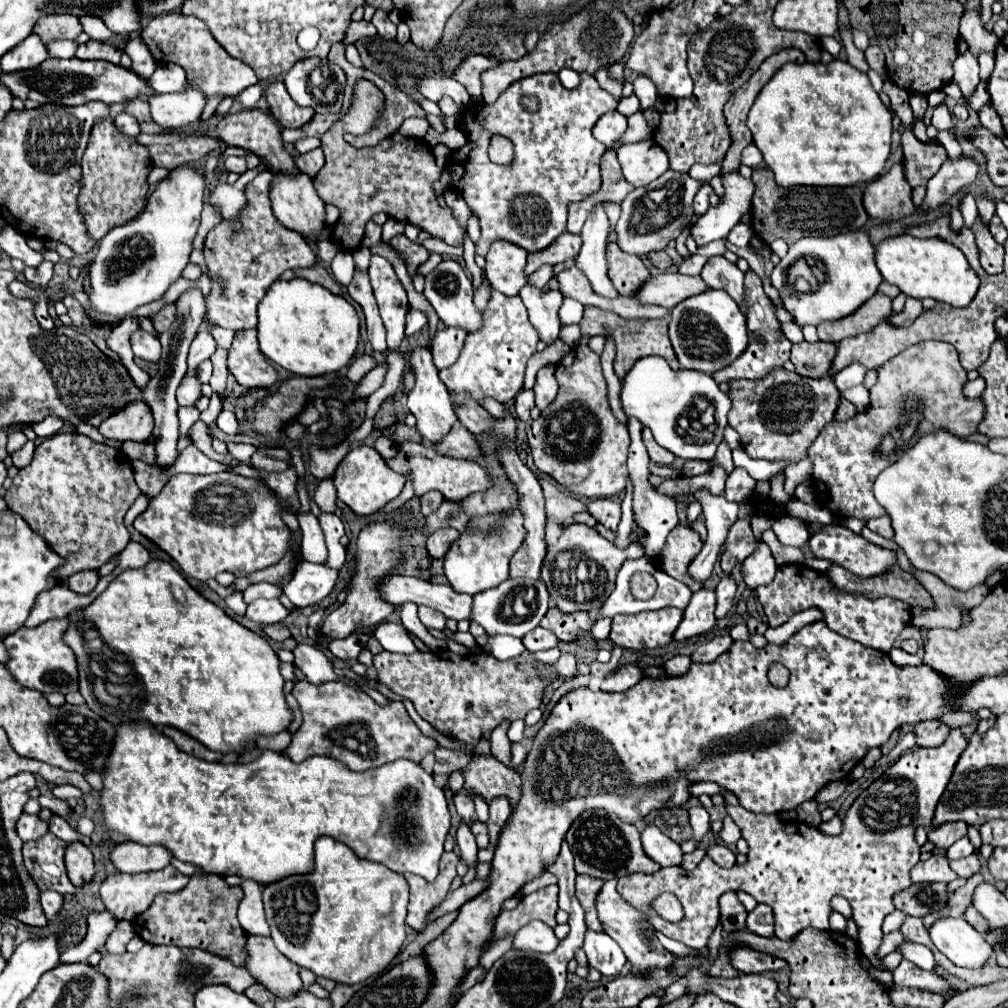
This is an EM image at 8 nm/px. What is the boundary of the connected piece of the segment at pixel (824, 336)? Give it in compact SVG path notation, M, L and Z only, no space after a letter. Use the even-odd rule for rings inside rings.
M876 292L868 302L864 302L864 306L860 306L860 310L856 310L856 314L836 322L820 322L818 338L826 342L840 342L846 336L856 336L872 330L876 324L888 318L888 314L892 314L892 298Z

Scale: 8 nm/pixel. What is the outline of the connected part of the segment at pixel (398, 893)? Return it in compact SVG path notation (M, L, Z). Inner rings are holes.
M318 838L316 846L314 846L314 870L308 874L294 874L288 878L282 878L280 882L272 882L268 886L262 886L262 900L264 900L264 910L266 910L266 922L270 926L270 936L276 944L276 948L290 958L292 962L296 962L302 968L312 970L316 976L324 976L324 978L332 978L336 982L342 984L358 984L366 978L370 978L372 974L382 972L392 960L394 956L400 952L402 944L406 940L406 904L408 904L408 884L406 878L402 874L396 874L392 870L388 870L386 866L380 866L378 862L368 862L364 858L356 858L356 854L352 854L352 850L348 850L348 846L344 846L344 842L336 842L334 838Z

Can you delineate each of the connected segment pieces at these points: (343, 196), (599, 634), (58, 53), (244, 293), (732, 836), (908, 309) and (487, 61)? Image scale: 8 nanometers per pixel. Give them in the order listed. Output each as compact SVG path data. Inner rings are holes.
M332 128L322 138L322 150L326 164L314 176L314 186L324 204L334 204L340 210L340 218L334 224L330 238L336 246L360 246L366 222L378 212L384 212L396 220L408 220L416 228L442 238L450 246L464 244L464 226L452 214L450 206L442 206L438 202L432 188L442 170L436 166L434 154L424 140L408 138L396 132L376 146L356 150L340 136L340 130Z
M610 618L598 620L598 622L594 624L594 628L592 628L592 636L594 636L596 640L602 640L602 638L608 638L608 634L610 634Z
M56 40L48 44L48 52L51 57L68 59L75 56L78 43L72 40Z
M270 170L258 174L246 186L246 206L234 220L234 226L240 226L240 232L232 232L232 222L222 220L214 226L204 242L204 260L212 290L206 298L206 316L210 324L230 328L230 330L248 330L256 328L256 306L266 294L268 286L288 268L310 268L316 262L316 254L308 246L302 234L286 230L276 222L268 188L272 174Z
M730 816L724 818L724 828L720 832L720 838L724 840L724 844L736 844L742 838L740 828L734 824L734 820Z
M908 298L904 310L902 310L900 314L892 314L892 324L896 324L896 326L910 326L910 324L918 318L918 314L920 314L922 310L924 310L924 308L922 308L922 300L918 300L918 298Z
M468 56L456 70L454 78L458 82L462 82L468 92L472 96L480 96L482 94L482 82L480 82L480 74L484 70L490 70L494 66L498 66L502 60L496 60L496 58L484 58L484 56Z

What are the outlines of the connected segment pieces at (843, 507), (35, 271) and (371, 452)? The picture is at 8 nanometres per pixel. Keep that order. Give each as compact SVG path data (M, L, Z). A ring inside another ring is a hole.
M926 340L916 346L910 346L908 350L900 352L896 358L888 360L884 366L878 368L878 380L870 388L870 406L856 414L856 418L850 418L848 422L836 422L832 420L828 428L824 428L818 438L808 448L808 458L812 460L812 480L816 482L816 490L820 494L820 502L834 514L846 516L846 518L858 518L858 520L872 520L884 516L884 508L876 502L872 494L872 484L876 476L892 464L902 450L908 448L910 440L918 440L920 436L934 432L938 428L946 428L956 436L968 438L978 430L978 424L982 422L982 400L970 400L962 394L964 384L968 382L968 376L964 368L958 362L956 348L946 342L938 340Z
M44 260L40 266L36 266L36 268L24 268L24 276L26 276L26 280L30 282L30 284L34 284L34 286L40 286L40 288L46 288L48 286L48 282L50 282L50 278L52 278L52 272L54 272L54 262L48 262L48 260Z
M358 446L350 450L334 472L334 486L338 492L338 500L342 500L346 506L350 506L350 510L354 510L360 516L374 514L386 502L396 498L402 492L404 482L406 478L388 468L384 458L372 446Z

